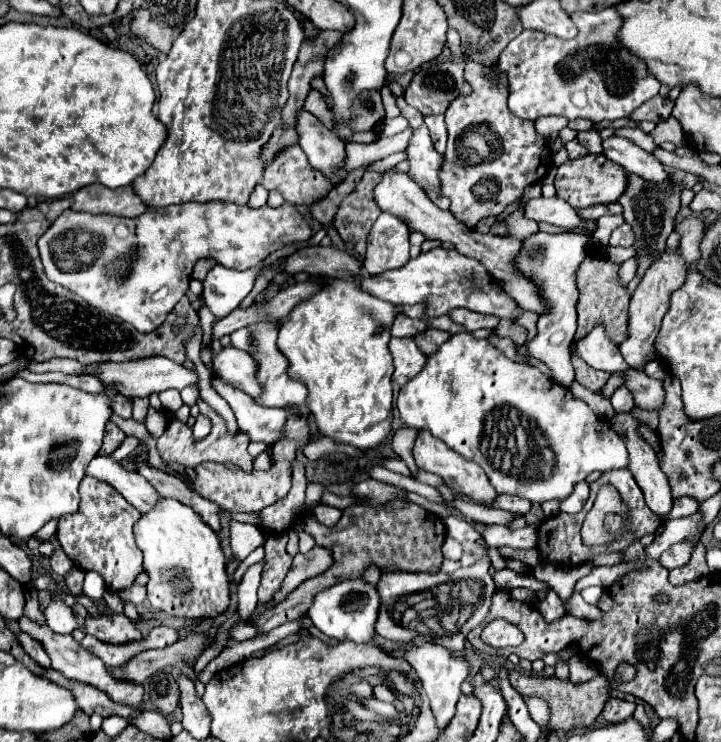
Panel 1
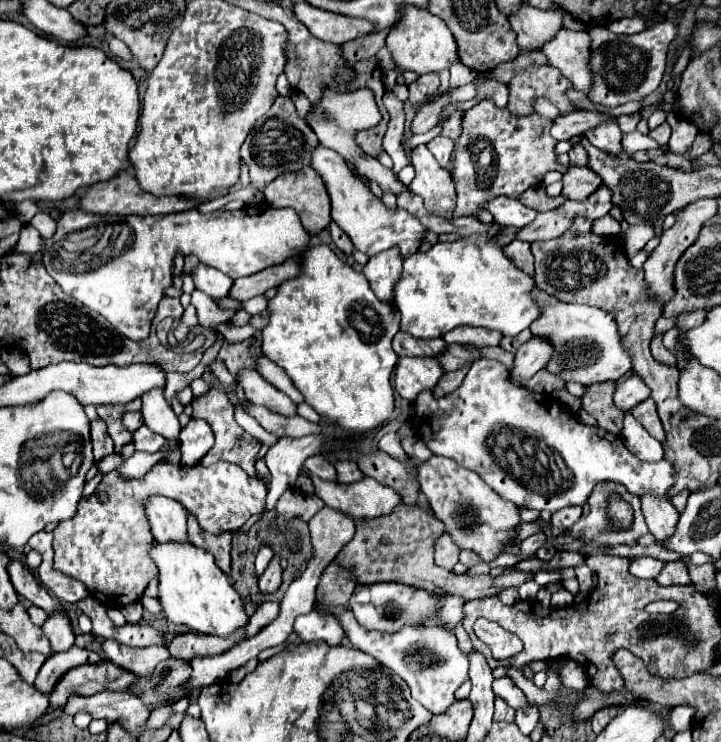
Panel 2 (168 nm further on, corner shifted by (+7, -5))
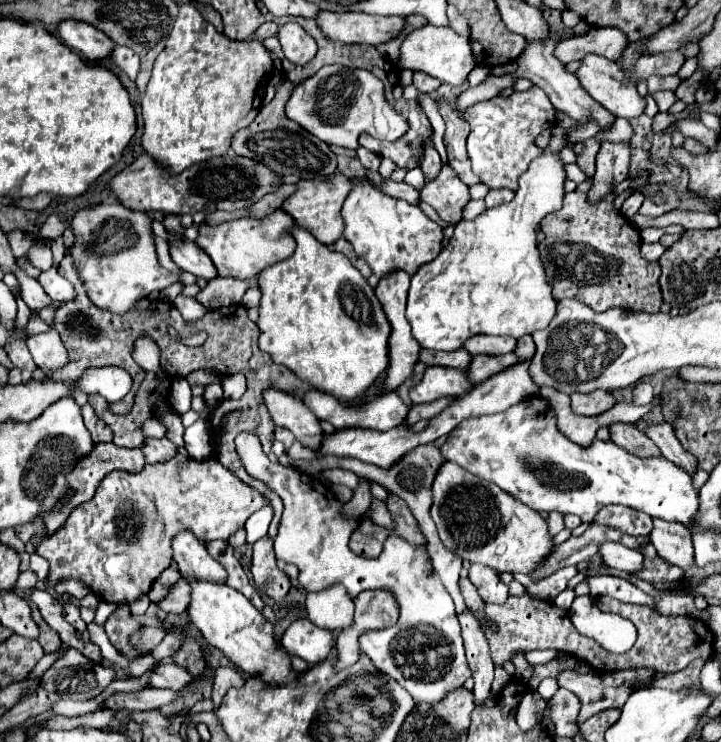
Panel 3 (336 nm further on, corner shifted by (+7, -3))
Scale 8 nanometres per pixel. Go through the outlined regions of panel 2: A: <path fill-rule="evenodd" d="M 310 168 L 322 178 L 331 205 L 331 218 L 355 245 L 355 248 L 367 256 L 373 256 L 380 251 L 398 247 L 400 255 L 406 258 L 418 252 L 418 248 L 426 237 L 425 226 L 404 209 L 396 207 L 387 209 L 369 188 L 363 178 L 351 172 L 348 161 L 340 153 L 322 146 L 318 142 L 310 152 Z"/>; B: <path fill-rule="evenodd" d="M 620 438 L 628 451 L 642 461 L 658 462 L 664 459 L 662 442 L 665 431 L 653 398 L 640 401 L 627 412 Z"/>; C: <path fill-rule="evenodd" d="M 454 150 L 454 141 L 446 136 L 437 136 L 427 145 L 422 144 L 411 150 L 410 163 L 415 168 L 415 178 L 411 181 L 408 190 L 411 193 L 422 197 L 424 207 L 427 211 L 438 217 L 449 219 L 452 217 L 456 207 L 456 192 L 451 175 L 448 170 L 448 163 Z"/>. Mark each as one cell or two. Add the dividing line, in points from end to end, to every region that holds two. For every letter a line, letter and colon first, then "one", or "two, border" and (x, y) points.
A: one
B: two, border (627, 413), (644, 428), (661, 442)
C: two, border (426, 145), (434, 158), (447, 168)

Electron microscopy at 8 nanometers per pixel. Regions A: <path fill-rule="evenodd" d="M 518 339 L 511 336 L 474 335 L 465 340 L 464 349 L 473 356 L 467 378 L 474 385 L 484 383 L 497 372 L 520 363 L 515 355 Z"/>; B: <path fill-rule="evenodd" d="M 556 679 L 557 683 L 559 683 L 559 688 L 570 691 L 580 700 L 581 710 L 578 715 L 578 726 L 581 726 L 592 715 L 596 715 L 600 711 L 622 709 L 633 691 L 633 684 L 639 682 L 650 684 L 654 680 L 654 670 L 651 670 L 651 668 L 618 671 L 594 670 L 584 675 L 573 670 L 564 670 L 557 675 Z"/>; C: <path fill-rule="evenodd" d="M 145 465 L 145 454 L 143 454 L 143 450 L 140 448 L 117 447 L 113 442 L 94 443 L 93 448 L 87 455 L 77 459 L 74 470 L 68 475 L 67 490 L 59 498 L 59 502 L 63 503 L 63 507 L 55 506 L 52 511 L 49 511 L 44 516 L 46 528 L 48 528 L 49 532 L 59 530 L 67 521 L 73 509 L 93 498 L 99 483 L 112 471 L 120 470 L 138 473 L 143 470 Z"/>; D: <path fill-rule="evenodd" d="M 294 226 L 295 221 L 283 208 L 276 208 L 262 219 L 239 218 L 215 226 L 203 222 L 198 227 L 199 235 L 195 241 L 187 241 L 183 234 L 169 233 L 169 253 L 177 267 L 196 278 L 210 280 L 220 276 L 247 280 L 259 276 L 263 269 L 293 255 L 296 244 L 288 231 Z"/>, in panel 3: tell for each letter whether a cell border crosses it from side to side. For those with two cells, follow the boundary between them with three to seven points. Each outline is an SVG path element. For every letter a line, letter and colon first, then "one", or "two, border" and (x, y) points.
A: two, border (513, 352), (477, 354), (473, 356)
B: one
C: one
D: two, border (193, 242), (208, 256), (218, 275)

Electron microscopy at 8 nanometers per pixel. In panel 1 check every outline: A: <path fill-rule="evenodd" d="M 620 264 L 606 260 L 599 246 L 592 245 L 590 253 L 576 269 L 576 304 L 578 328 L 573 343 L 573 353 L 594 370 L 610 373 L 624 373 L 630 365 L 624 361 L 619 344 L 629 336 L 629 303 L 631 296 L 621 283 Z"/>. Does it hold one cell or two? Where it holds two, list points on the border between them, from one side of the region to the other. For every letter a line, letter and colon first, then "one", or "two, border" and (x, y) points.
A: two, border (575, 341), (594, 325), (601, 323), (606, 334), (618, 345)

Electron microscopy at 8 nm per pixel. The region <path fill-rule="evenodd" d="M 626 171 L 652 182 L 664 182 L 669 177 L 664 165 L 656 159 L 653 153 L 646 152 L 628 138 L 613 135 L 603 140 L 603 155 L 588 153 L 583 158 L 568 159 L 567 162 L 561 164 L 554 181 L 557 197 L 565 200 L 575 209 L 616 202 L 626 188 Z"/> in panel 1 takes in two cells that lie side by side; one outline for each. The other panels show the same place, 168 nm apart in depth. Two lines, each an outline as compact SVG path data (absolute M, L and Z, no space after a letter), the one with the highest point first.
M610 136L603 140L603 156L614 164L619 164L624 171L632 172L652 182L664 182L669 177L662 163L651 152L640 148L622 136Z
M588 153L583 158L568 159L557 169L556 187L557 197L565 200L575 209L586 208L596 204L610 204L618 201L626 188L626 171L619 164L614 164L606 156Z

